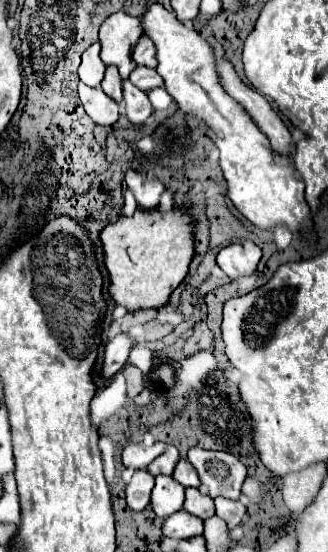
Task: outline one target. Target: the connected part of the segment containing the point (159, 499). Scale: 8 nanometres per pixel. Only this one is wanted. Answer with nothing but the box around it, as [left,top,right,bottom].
[151,475,185,519]

